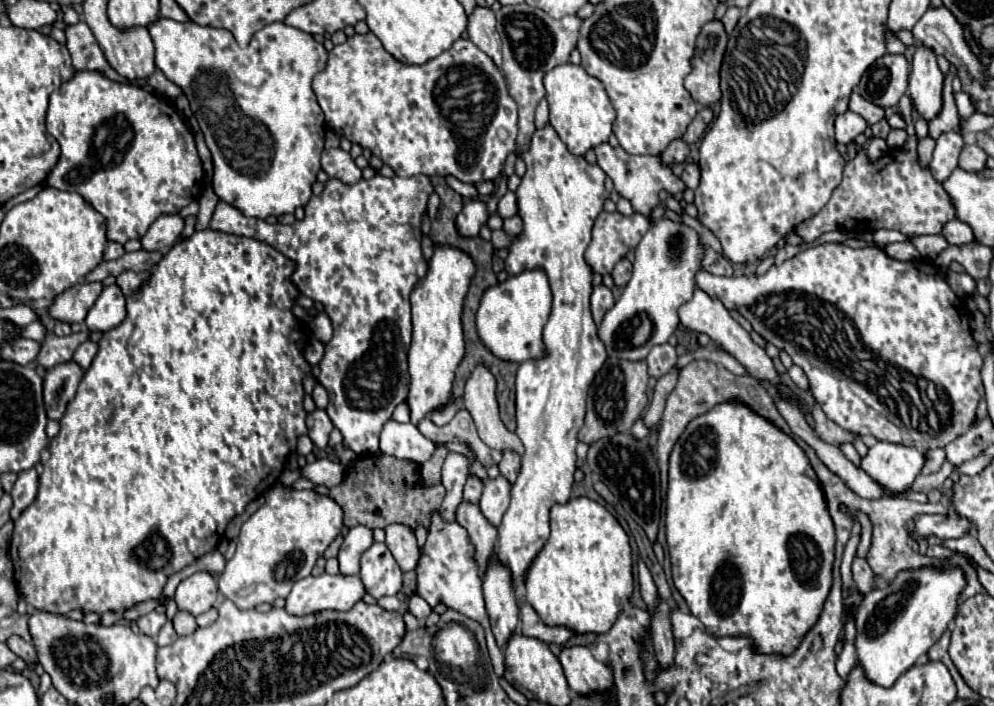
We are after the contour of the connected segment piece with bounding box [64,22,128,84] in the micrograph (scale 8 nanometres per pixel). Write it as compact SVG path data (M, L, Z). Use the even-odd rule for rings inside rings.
M78 22L72 26L66 26L66 46L72 56L72 64L76 70L90 70L90 72L100 72L110 80L128 84L112 66L108 64L96 36L92 34L90 26L86 22Z

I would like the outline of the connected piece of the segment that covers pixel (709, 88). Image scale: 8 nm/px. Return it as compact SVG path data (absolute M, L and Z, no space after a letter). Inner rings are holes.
M712 20L704 24L696 40L694 70L686 76L686 90L700 106L710 108L720 100L720 66L726 50L728 36L722 22Z

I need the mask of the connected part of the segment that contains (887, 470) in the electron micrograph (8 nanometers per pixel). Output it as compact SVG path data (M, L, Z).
M876 442L860 460L864 472L894 492L910 488L914 478L920 474L922 464L922 452L892 442Z

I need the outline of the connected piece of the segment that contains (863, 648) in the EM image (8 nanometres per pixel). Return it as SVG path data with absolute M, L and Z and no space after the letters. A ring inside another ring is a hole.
M922 568L904 570L886 588L864 596L856 610L854 646L866 678L882 688L892 688L940 640L948 622L956 616L958 596L964 586L964 574L958 568L946 572Z

